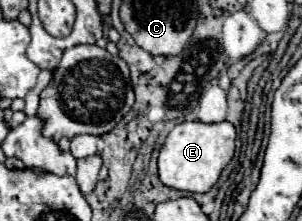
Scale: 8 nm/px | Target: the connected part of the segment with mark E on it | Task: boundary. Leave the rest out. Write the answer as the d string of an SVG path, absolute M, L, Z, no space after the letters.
M181 122L177 124L161 152L159 152L159 178L165 186L185 192L207 192L219 180L221 170L229 164L235 152L235 126L231 122L203 124L203 122Z

